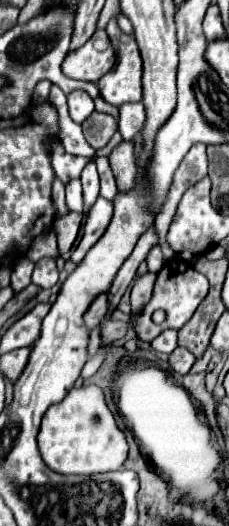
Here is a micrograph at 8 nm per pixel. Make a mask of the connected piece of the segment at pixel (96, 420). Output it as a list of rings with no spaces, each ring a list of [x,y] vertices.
[[[98,386],[72,388],[62,402],[52,404],[42,416],[38,432],[38,448],[46,466],[58,474],[98,474],[120,470],[128,444],[124,432],[116,426],[114,414],[108,410],[104,394]]]

